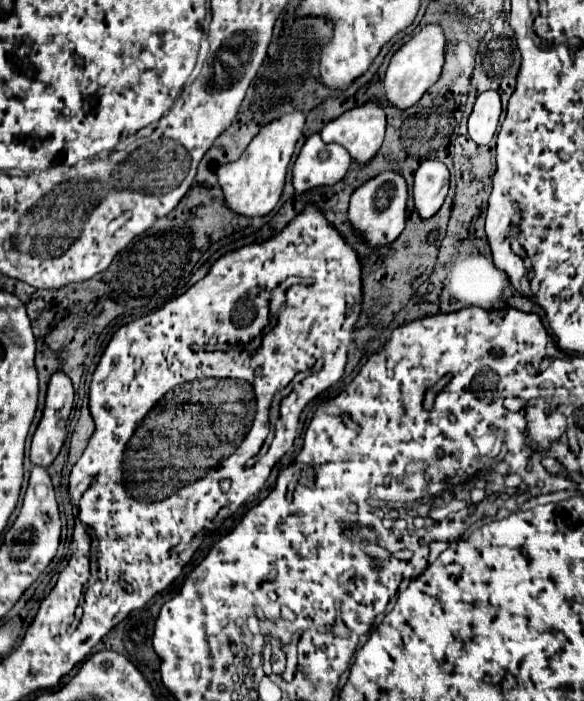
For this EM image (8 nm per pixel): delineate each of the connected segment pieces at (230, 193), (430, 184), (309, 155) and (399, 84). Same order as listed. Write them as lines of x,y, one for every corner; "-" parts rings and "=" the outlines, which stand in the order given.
292,112
288,116
282,116
280,120
268,124
268,128
262,128
258,132
258,136
240,156
240,160
232,164
224,164
224,168
216,168
220,186
224,190
226,206
232,212
246,216
246,218
262,218
276,208
284,190
284,180
286,180
290,158
294,154
298,138
302,136
302,128
304,128
302,112
=
426,160
420,164
414,176
414,208
420,218
434,216
448,194
448,168
438,160
=
312,134
294,162
294,190
298,194
304,194
318,186
334,186
344,178
350,168
350,162
352,160
344,146
326,144
322,142
320,134
=
430,24
422,28
418,36
406,42
392,56
390,66
386,70
386,78
384,78
384,90
386,90
388,102
398,110
406,110
418,104
418,100
426,94
426,90
440,78
442,64
444,64
444,34
438,24

